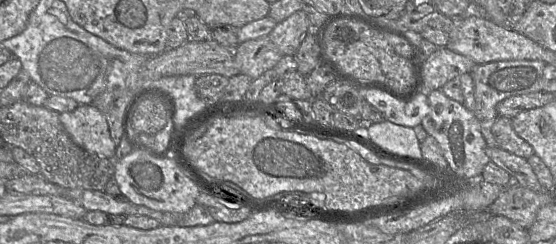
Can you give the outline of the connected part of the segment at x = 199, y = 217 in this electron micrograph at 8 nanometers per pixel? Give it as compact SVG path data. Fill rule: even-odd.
M131 204L127 216L143 215L156 219L164 226L203 226L215 222L212 215L205 206L195 204L193 208L184 213L164 212L150 209L143 205Z

